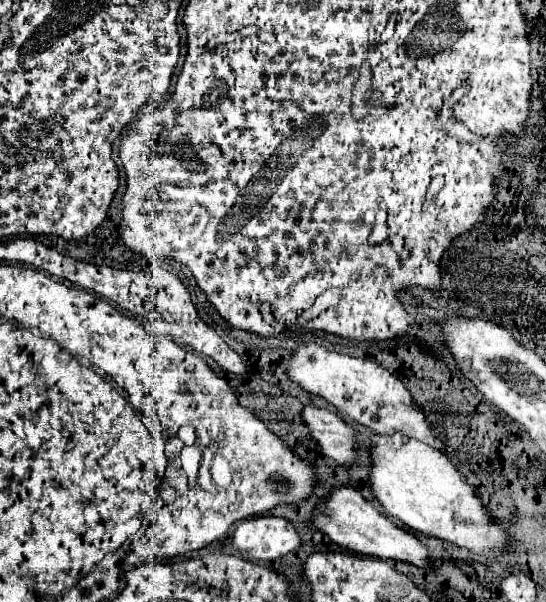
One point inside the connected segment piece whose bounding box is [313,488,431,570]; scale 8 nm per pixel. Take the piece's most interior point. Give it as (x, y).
(346, 517)

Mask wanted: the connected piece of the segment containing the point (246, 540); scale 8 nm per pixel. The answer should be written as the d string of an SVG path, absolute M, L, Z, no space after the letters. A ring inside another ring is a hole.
M257 516L243 520L233 536L233 546L247 560L277 560L301 546L293 524L279 516Z

